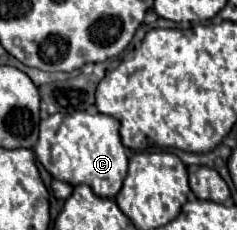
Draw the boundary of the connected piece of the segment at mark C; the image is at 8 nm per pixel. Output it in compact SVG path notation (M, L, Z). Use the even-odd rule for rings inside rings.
M52 114L40 122L40 138L34 146L34 154L56 180L72 186L88 184L96 196L114 198L122 188L128 166L118 128L118 120L106 114Z

